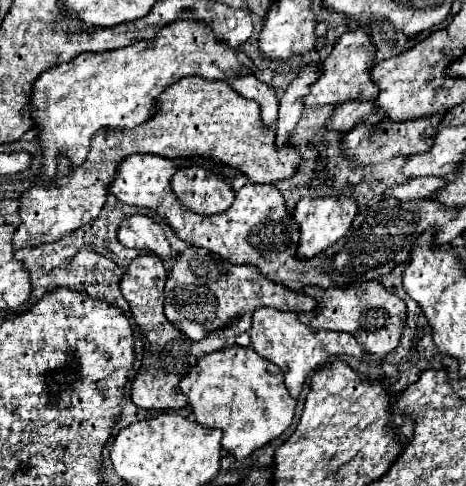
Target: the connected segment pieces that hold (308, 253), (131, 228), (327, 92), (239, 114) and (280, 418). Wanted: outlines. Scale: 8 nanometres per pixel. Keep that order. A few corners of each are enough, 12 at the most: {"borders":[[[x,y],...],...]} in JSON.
{"borders":[[[301,198],[297,256],[313,258],[349,230],[355,198]],[[143,214],[125,216],[117,238],[127,248],[171,256],[161,226]],[[371,28],[343,34],[309,106],[375,100]],[[185,76],[153,118],[101,130],[81,166],[21,194],[15,250],[93,222],[135,152],[291,178],[257,102]],[[235,344],[179,386],[237,460],[281,436],[297,400]]]}

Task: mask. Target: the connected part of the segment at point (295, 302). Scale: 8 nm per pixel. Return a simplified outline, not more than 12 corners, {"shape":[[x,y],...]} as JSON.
{"shape":[[197,246],[165,284],[165,316],[191,340],[259,306],[315,298]]}

